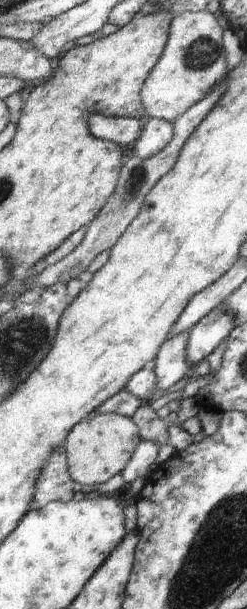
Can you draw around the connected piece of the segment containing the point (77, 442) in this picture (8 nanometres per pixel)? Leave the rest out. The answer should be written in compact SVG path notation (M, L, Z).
M100 414L90 416L89 421L80 422L69 433L63 448L69 459L70 475L85 489L106 483L118 473L122 473L132 461L138 444L142 441L141 431L133 418L120 414Z

